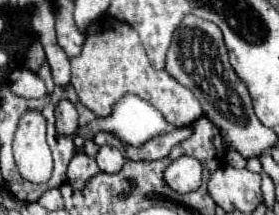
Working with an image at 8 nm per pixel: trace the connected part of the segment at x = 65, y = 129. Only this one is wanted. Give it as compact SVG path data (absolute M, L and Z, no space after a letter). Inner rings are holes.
M61 99L57 109L57 131L65 133L65 135L73 135L77 129L77 109L69 99Z

